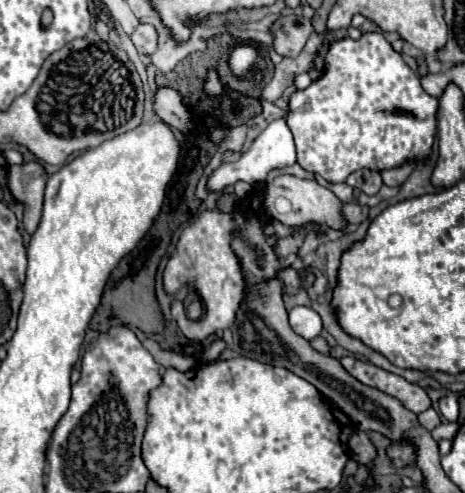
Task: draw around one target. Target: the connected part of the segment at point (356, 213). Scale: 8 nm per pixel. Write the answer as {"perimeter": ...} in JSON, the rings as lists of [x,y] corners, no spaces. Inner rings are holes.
{"perimeter":[[[350,202],[350,204],[344,204],[344,206],[342,206],[342,216],[344,216],[350,224],[360,224],[362,220],[368,218],[368,208]]]}

